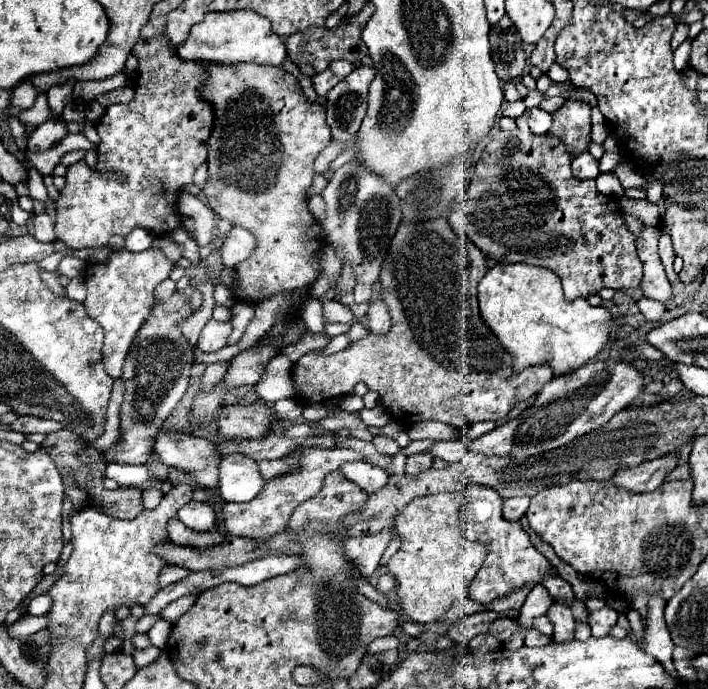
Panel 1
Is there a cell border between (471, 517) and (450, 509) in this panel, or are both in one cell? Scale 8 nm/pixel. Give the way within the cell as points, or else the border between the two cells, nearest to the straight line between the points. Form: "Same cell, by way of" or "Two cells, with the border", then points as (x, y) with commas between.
Two cells, with the border (462, 493), (463, 503), (460, 507), (460, 517), (464, 535), (472, 541), (479, 541), (487, 545), (487, 555), (478, 574), (472, 581), (469, 596)

